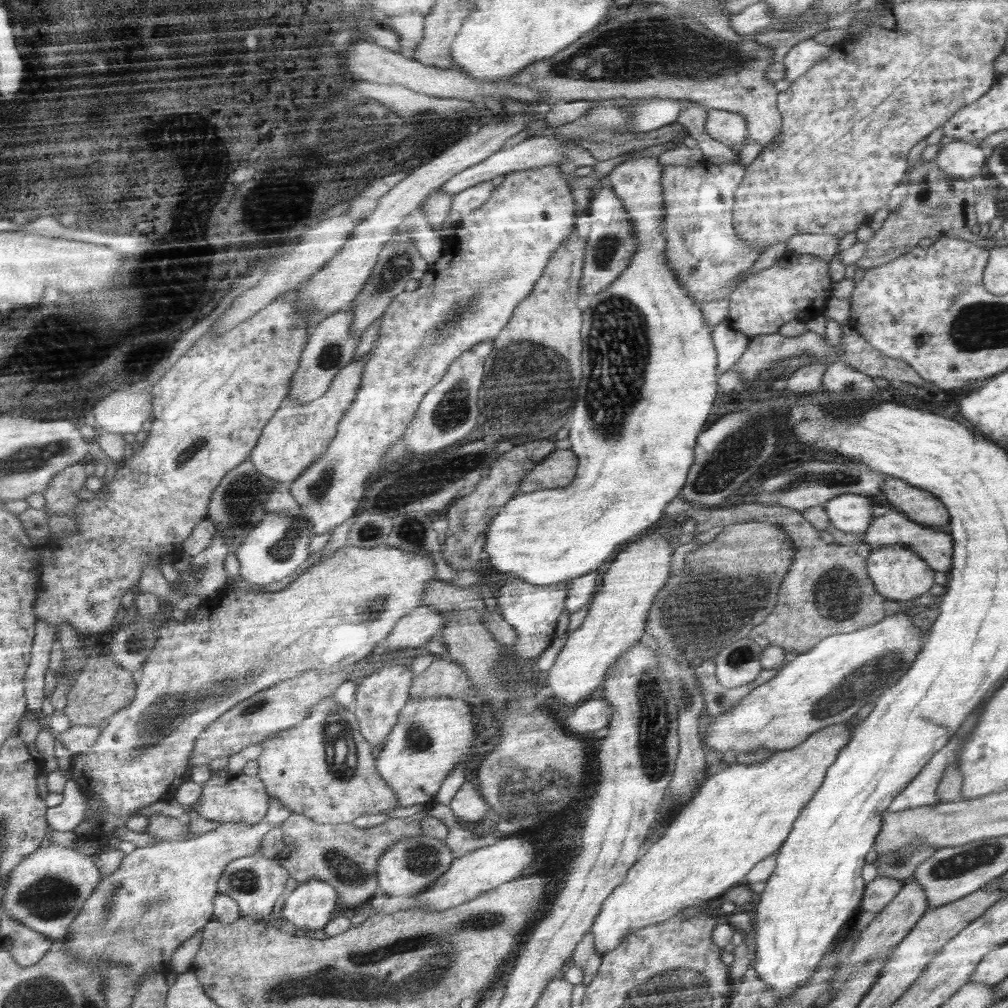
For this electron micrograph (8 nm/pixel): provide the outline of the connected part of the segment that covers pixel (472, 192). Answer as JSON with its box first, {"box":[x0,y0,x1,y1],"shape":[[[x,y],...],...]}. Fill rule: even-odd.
{"box":[447,182,493,226],"shape":[[[484,182],[466,188],[466,190],[454,195],[451,210],[447,215],[450,218],[450,222],[457,226],[462,218],[469,216],[490,199],[493,189],[491,182]]]}

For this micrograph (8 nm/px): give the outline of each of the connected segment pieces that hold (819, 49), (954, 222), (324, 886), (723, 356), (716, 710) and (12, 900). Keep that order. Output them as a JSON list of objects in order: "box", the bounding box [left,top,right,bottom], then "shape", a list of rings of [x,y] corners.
[{"box":[783,39,832,82],"shape":[[[805,39],[794,45],[783,59],[786,65],[786,74],[784,79],[794,82],[798,77],[802,76],[816,62],[824,60],[826,56],[830,56],[832,46],[826,46],[814,39]]]},{"box":[856,158,978,274],"shape":[[[922,158],[916,160],[916,164],[907,170],[906,176],[910,183],[909,193],[906,201],[900,203],[898,220],[889,222],[888,216],[882,227],[866,242],[863,256],[856,262],[858,274],[911,252],[927,237],[934,241],[944,237],[974,240],[972,229],[978,225],[975,214],[976,194],[970,189],[968,180],[951,177],[938,167],[935,160],[925,162]]]},{"box":[281,878,336,932],"shape":[[[310,878],[288,893],[281,921],[288,928],[308,932],[323,930],[332,920],[336,889],[332,884]]]},{"box":[712,320,750,372],"shape":[[[727,320],[716,325],[714,332],[712,332],[712,340],[718,349],[720,372],[726,372],[732,368],[750,343],[750,337],[739,330],[734,330]]]},{"box":[704,668,777,717],"shape":[[[774,668],[772,670],[763,670],[758,679],[752,683],[732,689],[723,688],[718,682],[710,684],[710,688],[706,688],[706,694],[704,694],[704,702],[706,703],[705,714],[712,717],[726,714],[742,698],[748,697],[755,689],[773,680],[776,674],[777,670],[774,670]]]},{"box":[4,845,104,943],"shape":[[[58,845],[40,847],[12,872],[4,914],[10,913],[34,930],[64,943],[72,924],[76,923],[76,918],[80,917],[84,907],[95,896],[94,892],[102,880],[104,875],[94,855]]]}]

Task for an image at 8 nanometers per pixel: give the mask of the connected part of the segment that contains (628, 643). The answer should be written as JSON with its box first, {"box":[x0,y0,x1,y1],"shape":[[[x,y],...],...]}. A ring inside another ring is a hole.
{"box":[545,530,675,705],"shape":[[[656,530],[640,536],[640,540],[634,540],[632,544],[626,545],[618,552],[604,574],[602,585],[598,586],[599,590],[593,593],[584,623],[578,630],[569,634],[568,641],[560,652],[557,662],[552,665],[550,670],[547,670],[549,675],[546,678],[545,692],[549,697],[554,697],[569,705],[582,702],[598,694],[608,676],[608,668],[611,668],[612,664],[616,664],[625,653],[636,647],[642,638],[647,638],[645,631],[650,607],[655,603],[656,594],[665,587],[670,578],[673,554],[675,554],[675,550],[670,547],[670,542]]]}

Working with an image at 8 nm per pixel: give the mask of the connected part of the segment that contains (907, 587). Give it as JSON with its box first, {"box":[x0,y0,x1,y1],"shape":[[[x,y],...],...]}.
{"box":[867,543,946,601],"shape":[[[902,543],[876,546],[867,556],[868,576],[876,591],[892,600],[909,601],[925,592],[932,596],[944,593],[946,586],[936,584],[935,571],[920,555],[916,555],[916,551]]]}

